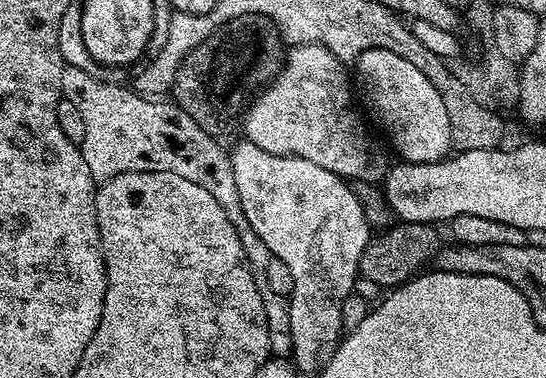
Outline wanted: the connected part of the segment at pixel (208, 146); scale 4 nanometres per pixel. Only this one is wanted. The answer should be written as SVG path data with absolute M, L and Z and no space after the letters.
M63 66L62 94L80 109L80 117L84 117L84 141L80 150L92 177L96 181L105 181L129 171L163 171L180 173L180 177L188 177L188 181L200 185L200 189L208 189L208 193L216 197L220 209L228 213L238 231L240 245L244 245L244 257L254 271L254 280L264 301L271 352L278 357L289 356L294 350L290 304L280 293L272 293L268 286L264 269L268 269L272 256L268 245L256 237L256 229L248 225L244 209L240 209L240 195L236 193L236 177L232 177L227 148L222 148L215 136L204 133L204 129L179 109L177 103L157 103L128 88L121 83L105 83L103 79L84 73L84 69Z

